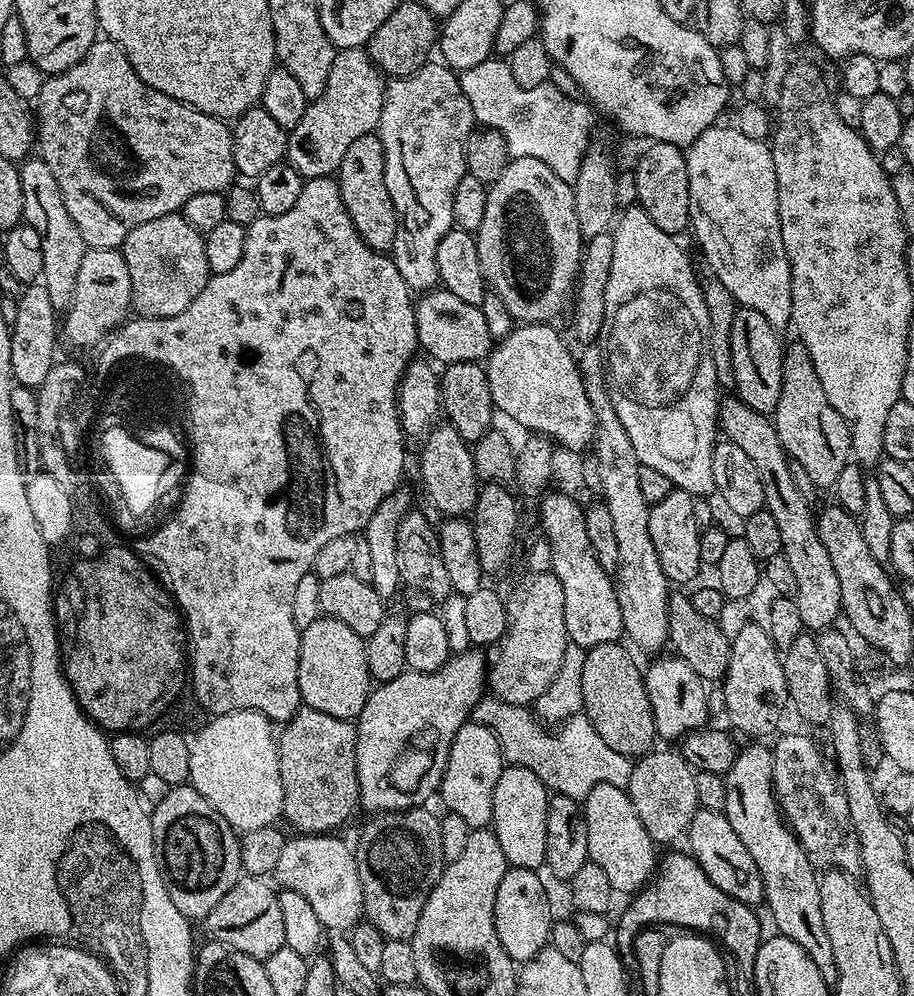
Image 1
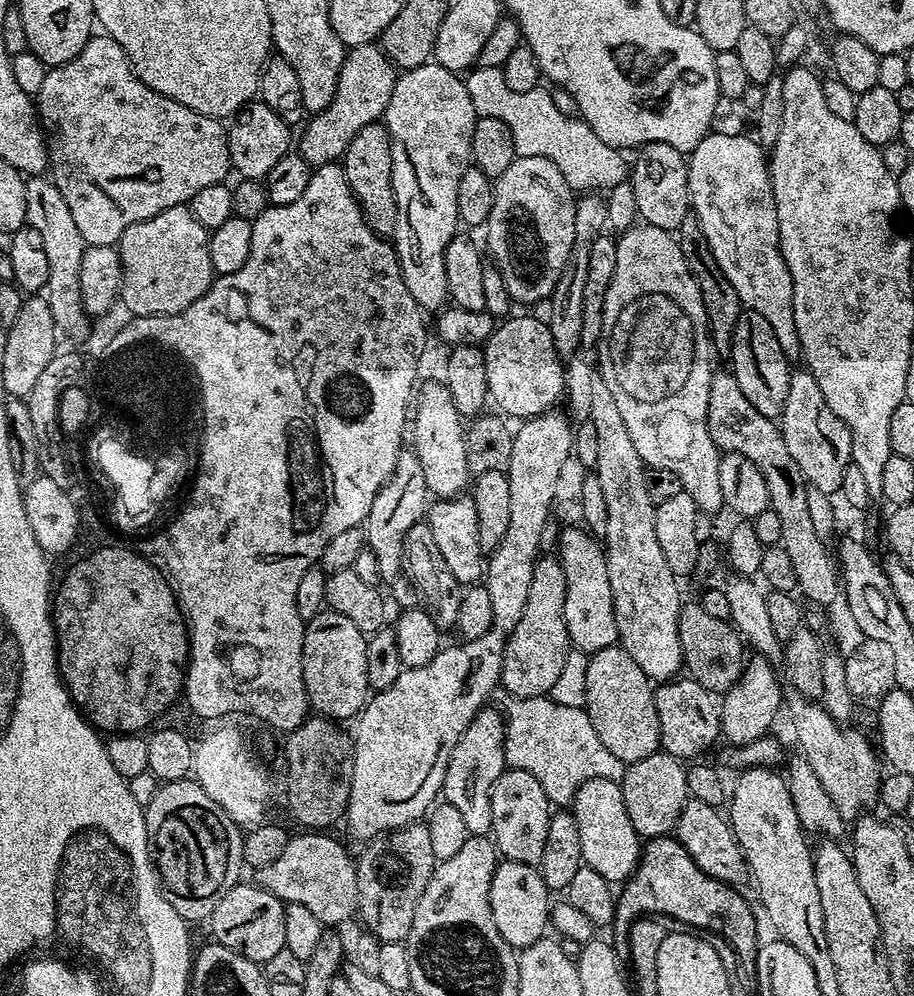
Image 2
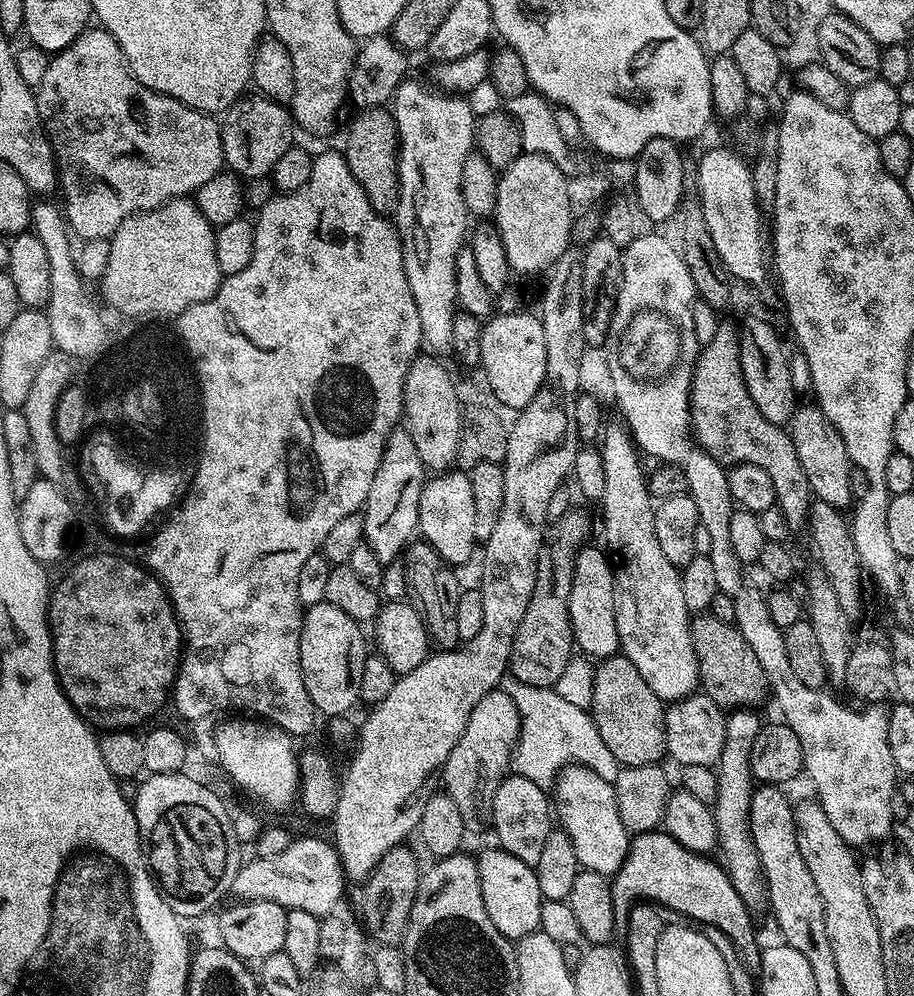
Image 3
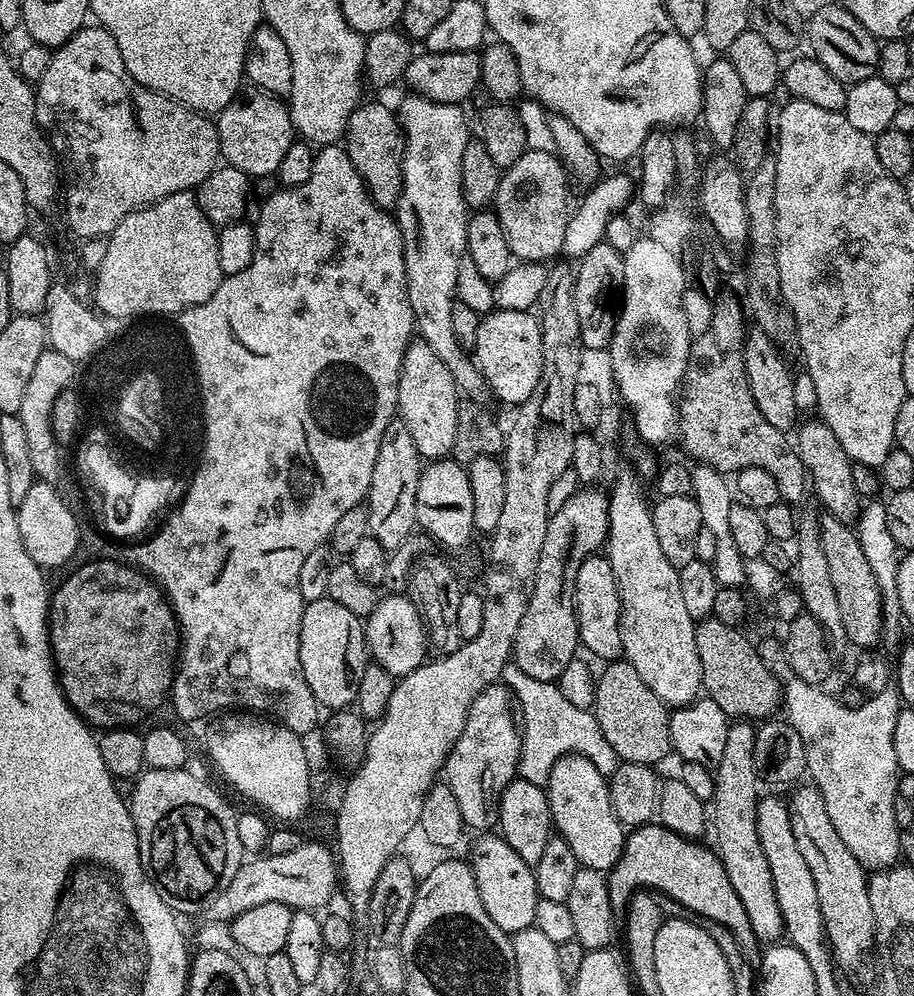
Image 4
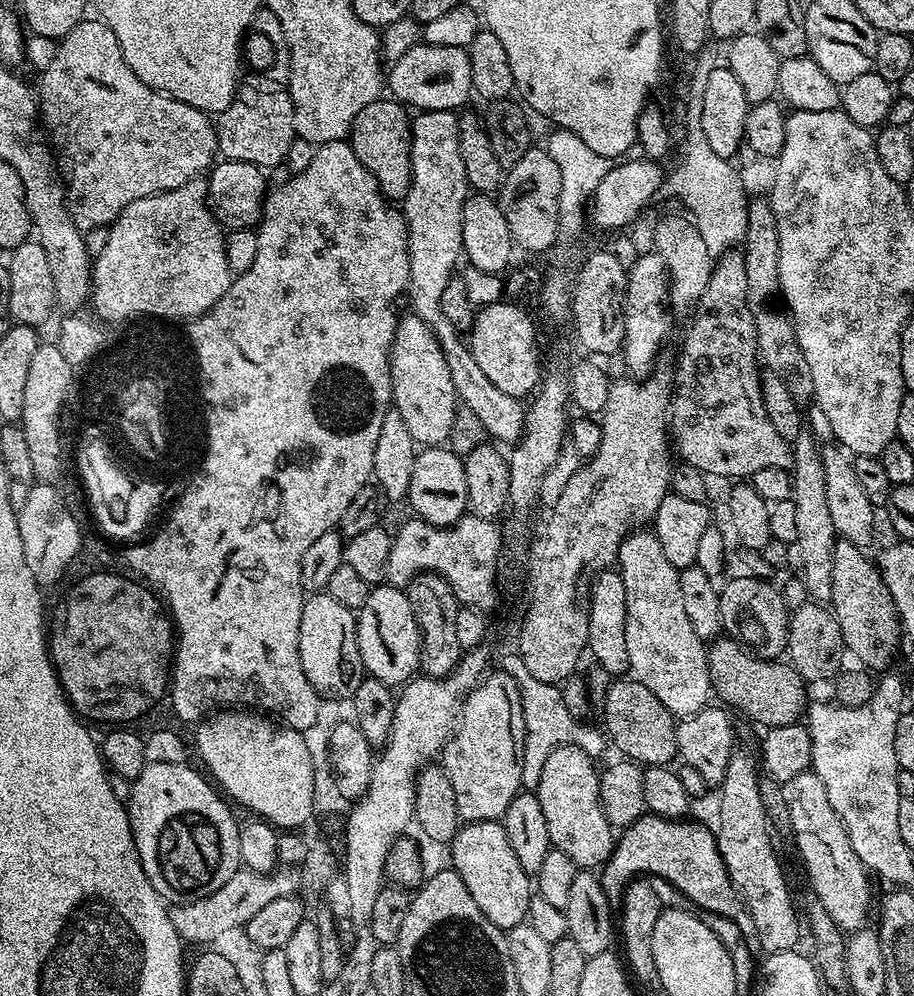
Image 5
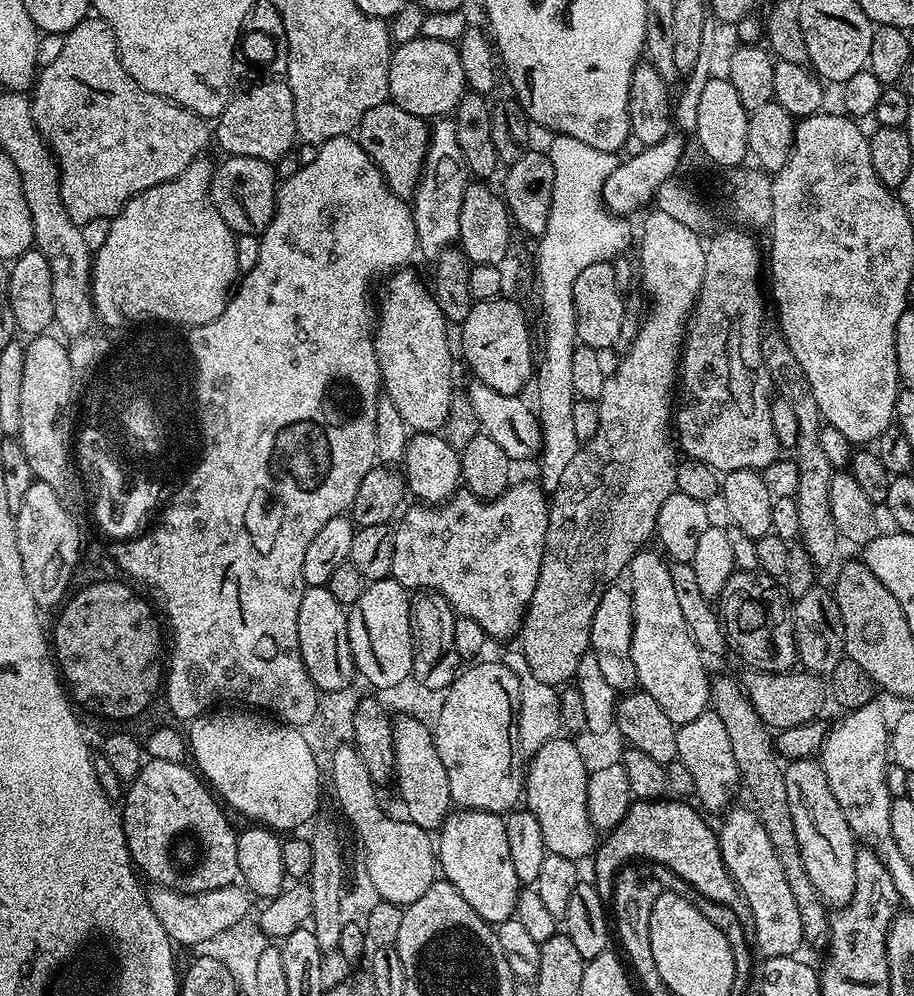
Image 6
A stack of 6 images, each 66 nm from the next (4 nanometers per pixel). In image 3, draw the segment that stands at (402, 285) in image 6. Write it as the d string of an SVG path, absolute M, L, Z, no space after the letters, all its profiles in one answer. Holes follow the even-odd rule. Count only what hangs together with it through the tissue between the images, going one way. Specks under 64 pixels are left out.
M417 358L406 376L402 420L410 438L414 438L414 447L418 449L418 458L422 458L425 469L432 474L441 474L448 472L456 463L462 403L451 374L438 361L424 359Z

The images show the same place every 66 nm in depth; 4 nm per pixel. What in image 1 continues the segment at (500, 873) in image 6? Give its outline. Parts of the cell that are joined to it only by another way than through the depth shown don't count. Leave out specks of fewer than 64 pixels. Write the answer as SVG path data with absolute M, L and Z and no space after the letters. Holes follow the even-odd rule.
M509 867L502 882L498 882L498 898L494 898L494 926L498 930L502 950L506 950L506 954L517 962L534 958L550 940L554 915L540 875L539 871L530 868Z

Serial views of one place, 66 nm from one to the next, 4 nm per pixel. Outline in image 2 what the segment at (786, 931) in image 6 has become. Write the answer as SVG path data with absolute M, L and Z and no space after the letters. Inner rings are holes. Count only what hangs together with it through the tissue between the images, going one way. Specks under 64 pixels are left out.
M759 654L753 655L753 657L754 657L753 660L751 657L751 659L749 659L747 661L747 663L745 663L744 670L740 674L740 681L737 684L735 684L732 687L732 689L730 689L728 692L723 693L722 703L719 705L720 730L721 730L723 739L725 741L728 739L730 743L734 744L733 746L741 746L741 745L748 744L748 743L754 743L756 739L762 739L764 737L767 737L769 735L769 733L771 733L773 731L773 730L771 730L772 723L775 722L776 715L779 714L780 708L781 708L781 712L782 712L782 700L781 700L781 704L780 704L780 680L781 680L781 677L778 675L778 672L777 672L778 677L776 677L776 672L774 669L772 669L772 668L775 668L773 661L768 660L768 659L766 659L765 656L761 656Z

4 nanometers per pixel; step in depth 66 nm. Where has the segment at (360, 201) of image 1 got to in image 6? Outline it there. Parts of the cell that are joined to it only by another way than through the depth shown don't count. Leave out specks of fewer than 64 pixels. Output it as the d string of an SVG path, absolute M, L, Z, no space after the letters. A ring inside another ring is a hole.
M385 102L362 114L360 125L354 130L354 136L360 141L362 150L370 154L374 166L378 166L378 170L388 183L388 189L398 198L411 201L420 184L420 175L424 173L429 131L430 124L425 117L415 116L402 110L402 106Z

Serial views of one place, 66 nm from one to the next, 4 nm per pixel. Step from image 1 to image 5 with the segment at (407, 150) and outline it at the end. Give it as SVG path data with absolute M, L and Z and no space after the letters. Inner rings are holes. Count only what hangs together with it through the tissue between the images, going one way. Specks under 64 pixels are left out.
M420 112L412 120L412 185L407 198L402 201L404 221L408 224L408 287L407 299L412 299L411 311L430 326L430 330L438 338L442 346L442 354L446 354L446 366L450 366L450 378L454 378L454 390L459 403L463 407L474 410L474 415L482 421L485 433L493 441L501 445L515 445L524 432L525 405L521 397L511 396L498 390L482 369L478 362L474 362L472 349L462 339L461 333L446 318L442 312L442 293L446 290L446 282L454 279L452 272L456 263L462 260L464 247L462 246L462 210L464 202L470 195L466 182L466 166L462 166L462 153L458 151L458 116L456 112Z

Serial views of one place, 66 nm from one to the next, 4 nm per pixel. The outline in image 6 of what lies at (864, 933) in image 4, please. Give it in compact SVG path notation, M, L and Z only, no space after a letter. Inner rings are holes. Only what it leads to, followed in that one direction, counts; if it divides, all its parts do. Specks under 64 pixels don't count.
M819 759L791 761L783 769L794 833L801 847L802 862L810 876L810 882L817 888L822 900L832 906L843 906L850 902L856 889L856 853L858 841L830 790L826 774Z

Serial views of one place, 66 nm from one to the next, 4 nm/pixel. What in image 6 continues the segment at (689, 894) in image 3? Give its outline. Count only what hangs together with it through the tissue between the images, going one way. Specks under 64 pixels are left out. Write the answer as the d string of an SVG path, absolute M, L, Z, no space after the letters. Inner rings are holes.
M661 798L658 800L636 800L628 807L628 813L626 814L626 818L622 818L622 822L618 822L618 826L614 826L612 828L612 831L607 833L597 843L596 850L594 855L591 857L590 863L592 863L592 876L591 879L594 881L596 889L598 890L598 894L603 898L605 902L611 901L612 898L612 883L616 880L616 875L619 874L620 869L627 868L629 865L631 865L633 862L640 862L636 860L648 860L647 863L649 865L653 864L661 864L662 866L666 866L670 870L674 870L674 874L678 874L678 878L682 878L685 880L686 883L688 883L689 889L693 893L695 893L696 896L705 896L706 898L710 898L714 902L720 902L722 906L730 906L730 910L734 910L734 914L738 914L738 922L742 922L742 926L744 927L744 933L746 934L746 938L749 942L755 941L756 935L754 934L754 914L750 910L750 906L748 905L748 900L746 897L743 896L742 893L740 893L740 887L736 885L736 879L729 874L729 872L726 870L726 866L722 862L722 854L720 853L720 838L717 832L717 829L715 827L712 828L710 825L707 824L706 821L703 820L702 817L699 816L701 813L697 811L695 807L694 809L691 808L690 805L688 805L688 802L685 802L683 799L680 798Z

